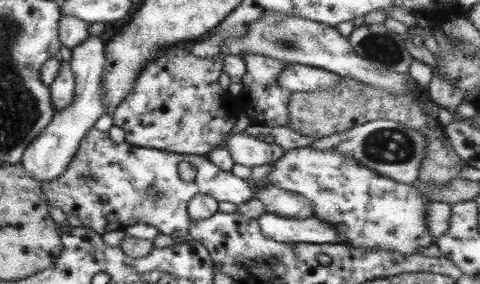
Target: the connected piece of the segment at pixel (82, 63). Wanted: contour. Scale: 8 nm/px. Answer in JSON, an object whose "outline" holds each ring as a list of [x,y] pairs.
{"outline":[[[89,35],[84,42],[71,49],[69,65],[73,74],[73,95],[69,105],[55,111],[50,122],[24,149],[20,158],[24,172],[36,182],[48,182],[58,178],[67,169],[86,131],[94,126],[97,118],[105,114],[102,104],[102,75],[104,72],[104,47],[96,35]]]}

